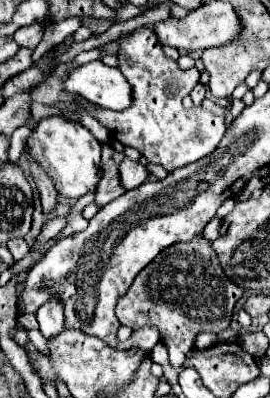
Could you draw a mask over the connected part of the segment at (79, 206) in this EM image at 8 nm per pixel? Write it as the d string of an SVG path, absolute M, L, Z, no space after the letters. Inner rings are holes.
M81 197L81 199L77 199L77 201L73 203L73 209L71 209L71 213L69 213L69 223L67 223L67 227L65 227L57 237L67 237L67 235L77 233L77 231L83 231L83 229L87 227L89 221L81 217L83 207L85 207L85 199Z

